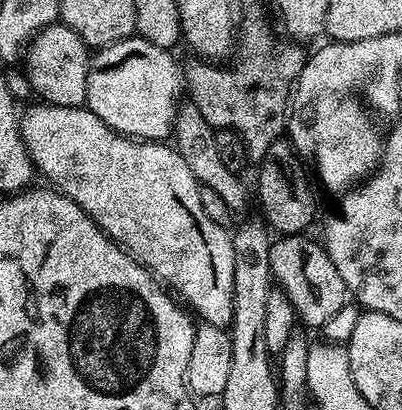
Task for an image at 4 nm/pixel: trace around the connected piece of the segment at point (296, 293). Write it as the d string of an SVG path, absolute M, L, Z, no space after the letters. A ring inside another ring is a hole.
M305 234L275 238L270 245L270 274L294 307L295 316L308 326L321 329L324 321L347 306L348 292L344 277L340 277L336 265L332 265L332 257L328 257L325 246L306 238Z

